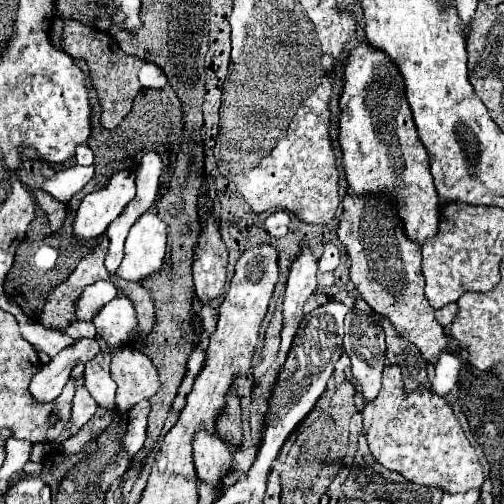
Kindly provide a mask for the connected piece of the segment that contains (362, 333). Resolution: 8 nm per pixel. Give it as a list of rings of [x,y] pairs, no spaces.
[[[358,296],[354,308],[346,314],[344,320],[344,352],[352,360],[352,374],[362,386],[364,392],[364,402],[374,400],[380,392],[380,378],[384,370],[384,360],[386,360],[386,342],[384,342],[384,332],[378,314]]]

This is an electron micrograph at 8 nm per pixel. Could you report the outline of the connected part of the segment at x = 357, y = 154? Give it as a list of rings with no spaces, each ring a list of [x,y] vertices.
[[[370,44],[358,46],[344,70],[340,108],[340,148],[350,188],[356,194],[386,196],[402,220],[404,234],[418,246],[438,236],[440,212],[428,168],[428,154],[418,140],[404,94],[404,80],[394,62],[386,54],[376,52]]]

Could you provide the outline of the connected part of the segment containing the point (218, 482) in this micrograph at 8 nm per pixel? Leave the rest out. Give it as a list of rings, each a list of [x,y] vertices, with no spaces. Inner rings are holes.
[[[198,432],[194,436],[194,464],[202,482],[222,488],[224,476],[232,472],[232,462],[234,456],[230,448],[226,448],[216,434]]]

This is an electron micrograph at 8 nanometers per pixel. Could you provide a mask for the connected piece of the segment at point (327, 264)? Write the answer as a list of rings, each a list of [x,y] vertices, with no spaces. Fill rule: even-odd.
[[[326,244],[324,252],[322,252],[320,260],[318,260],[320,272],[328,272],[328,270],[332,272],[332,270],[338,268],[338,264],[340,264],[340,250],[334,244]]]

